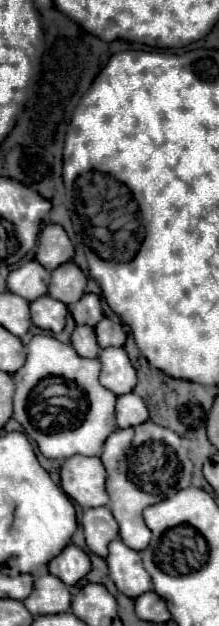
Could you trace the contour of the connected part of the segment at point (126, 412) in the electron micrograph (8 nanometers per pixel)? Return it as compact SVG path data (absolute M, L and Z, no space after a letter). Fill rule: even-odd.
M130 392L128 396L118 396L116 418L118 418L120 428L130 428L130 426L138 426L138 424L146 422L148 410L146 410L144 400L140 396L136 396L134 392Z

